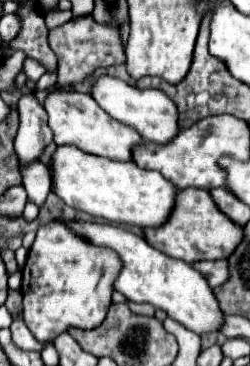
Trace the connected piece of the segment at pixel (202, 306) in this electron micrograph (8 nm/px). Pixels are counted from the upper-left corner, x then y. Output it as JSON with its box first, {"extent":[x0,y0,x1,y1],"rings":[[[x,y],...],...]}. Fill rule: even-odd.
{"extent":[68,222,226,336],"rings":[[[68,222],[74,232],[86,236],[90,242],[98,246],[108,246],[116,250],[116,254],[122,258],[124,268],[114,282],[114,288],[122,292],[130,302],[136,304],[152,304],[158,310],[164,310],[168,318],[178,320],[182,326],[190,328],[198,336],[220,332],[222,326],[226,324],[222,308],[218,308],[218,300],[208,284],[208,280],[192,266],[186,264],[184,260],[168,258],[156,248],[152,248],[142,236],[136,236],[130,230],[124,230],[120,226],[104,224],[104,222]]]}

